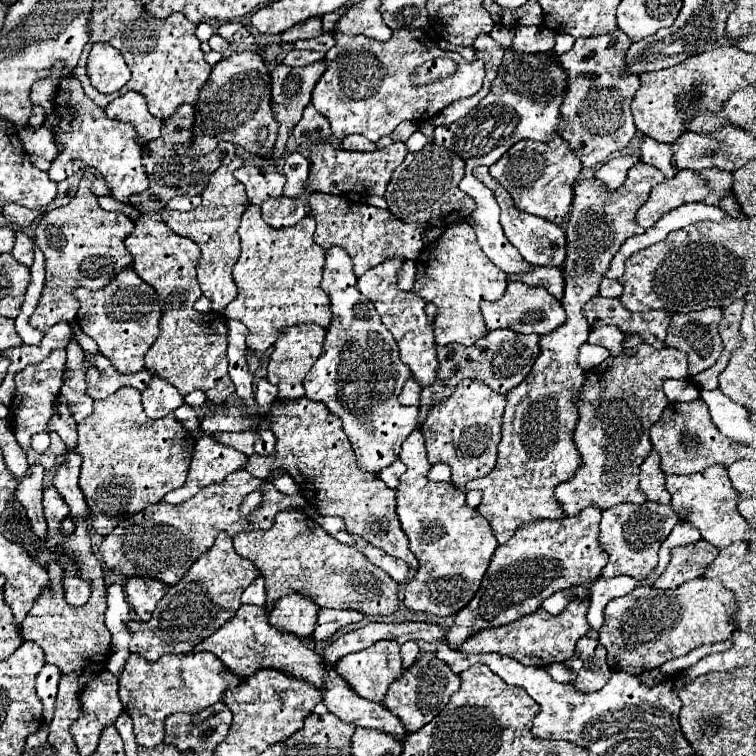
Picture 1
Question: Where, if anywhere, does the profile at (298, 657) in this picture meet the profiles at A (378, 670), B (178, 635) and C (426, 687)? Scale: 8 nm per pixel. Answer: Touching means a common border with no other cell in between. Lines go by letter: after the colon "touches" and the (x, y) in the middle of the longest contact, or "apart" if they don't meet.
A: touches (353, 688)
B: touches (217, 628)
C: touches (396, 716)

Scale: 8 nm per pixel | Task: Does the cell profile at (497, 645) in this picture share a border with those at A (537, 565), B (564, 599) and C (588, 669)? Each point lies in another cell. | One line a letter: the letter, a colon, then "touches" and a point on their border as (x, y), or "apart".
A: touches (499, 626)
B: touches (557, 613)
C: touches (574, 649)

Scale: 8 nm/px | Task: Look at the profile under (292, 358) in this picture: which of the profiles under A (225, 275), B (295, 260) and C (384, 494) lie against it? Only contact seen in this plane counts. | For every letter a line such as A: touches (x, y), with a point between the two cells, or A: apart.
A: apart
B: touches (294, 325)
C: touches (291, 398)

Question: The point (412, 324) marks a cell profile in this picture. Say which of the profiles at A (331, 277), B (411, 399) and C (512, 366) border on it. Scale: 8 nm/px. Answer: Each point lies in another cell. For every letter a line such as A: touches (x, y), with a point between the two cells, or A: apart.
A: touches (385, 327)
B: touches (417, 381)
C: touches (437, 369)

